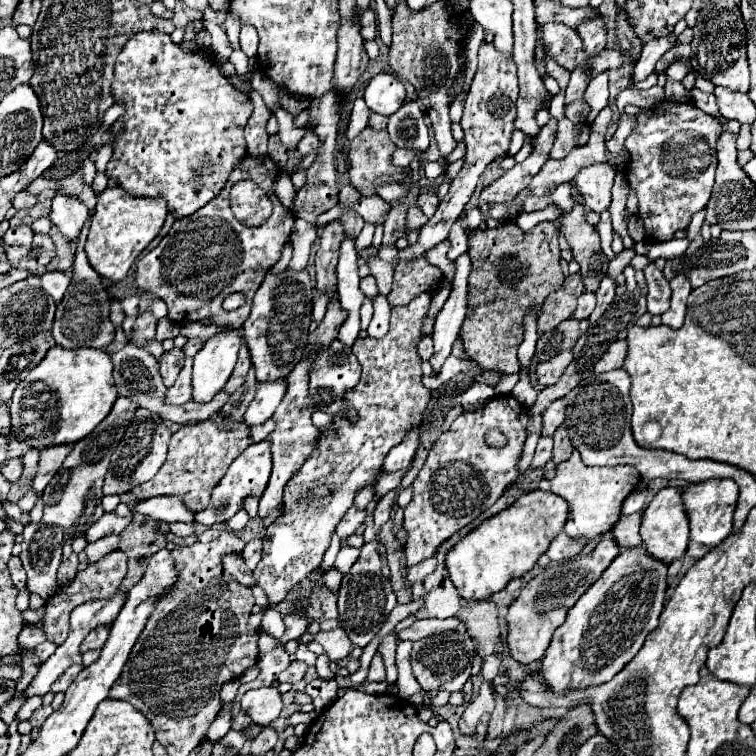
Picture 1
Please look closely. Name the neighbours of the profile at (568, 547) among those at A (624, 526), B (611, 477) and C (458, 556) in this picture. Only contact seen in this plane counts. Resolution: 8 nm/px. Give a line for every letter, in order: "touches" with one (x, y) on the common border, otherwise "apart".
A: apart
B: touches (573, 539)
C: touches (551, 541)

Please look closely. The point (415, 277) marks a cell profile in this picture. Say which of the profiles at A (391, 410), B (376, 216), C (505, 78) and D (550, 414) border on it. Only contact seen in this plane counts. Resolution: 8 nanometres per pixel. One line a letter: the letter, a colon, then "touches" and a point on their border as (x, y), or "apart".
A: touches (411, 300)
B: apart
C: touches (406, 259)
D: apart

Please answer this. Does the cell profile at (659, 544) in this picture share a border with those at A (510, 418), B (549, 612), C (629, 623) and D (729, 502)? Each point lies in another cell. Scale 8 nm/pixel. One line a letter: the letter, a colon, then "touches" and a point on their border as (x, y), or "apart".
A: apart
B: apart
C: touches (653, 555)
D: touches (686, 513)

